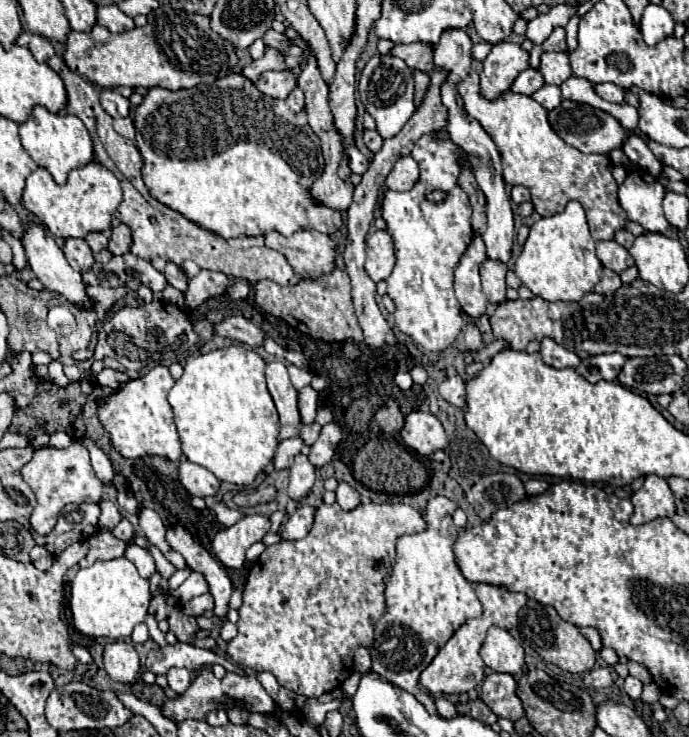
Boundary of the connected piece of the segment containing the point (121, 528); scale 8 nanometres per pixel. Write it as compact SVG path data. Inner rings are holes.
M123 519L123 521L111 531L111 535L117 537L117 539L121 539L121 541L125 541L125 543L129 543L131 537L133 537L133 527L131 527L131 523L129 523L127 519Z

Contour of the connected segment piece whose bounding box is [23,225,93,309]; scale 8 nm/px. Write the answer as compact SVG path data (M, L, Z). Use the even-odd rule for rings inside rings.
M29 225L27 231L25 231L25 237L23 237L23 247L25 247L25 253L27 253L27 261L33 269L33 273L37 275L37 279L53 293L59 293L61 297L65 297L67 301L75 303L77 307L81 309L89 309L93 305L91 297L87 295L85 291L85 283L83 283L83 277L79 271L75 271L69 261L65 259L63 251L59 249L59 245L55 243L53 237L49 237L47 229L43 229L41 225Z

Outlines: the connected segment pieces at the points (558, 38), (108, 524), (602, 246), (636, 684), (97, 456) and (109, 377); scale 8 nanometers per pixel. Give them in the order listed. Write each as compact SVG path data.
M555 27L551 35L541 43L543 51L565 51L565 27Z
M101 501L101 517L99 517L99 529L111 531L121 521L121 515L117 511L117 505L111 501Z
M599 241L597 243L597 257L603 263L603 267L623 273L627 267L633 267L633 257L625 247L621 247L617 241Z
M627 675L627 677L625 677L625 693L627 693L631 699L641 699L641 691L643 691L643 683L641 683L637 677Z
M87 437L85 439L81 439L81 443L89 449L89 453L91 453L91 465L93 465L93 469L95 469L95 475L101 479L101 483L103 485L107 485L107 487L113 487L113 467L111 467L111 461L109 461L109 457L95 445L95 443L91 443Z
M103 369L97 377L95 377L95 383L99 387L111 387L111 389L119 389L129 377L125 373L119 373L115 369Z

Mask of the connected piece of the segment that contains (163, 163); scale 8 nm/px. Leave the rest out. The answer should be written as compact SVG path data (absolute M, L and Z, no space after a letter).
M231 73L225 75L221 79L217 79L215 83L201 83L197 87L191 89L181 89L181 91L169 91L163 87L151 87L149 93L145 95L143 103L137 107L135 111L135 139L137 139L137 147L139 151L143 151L143 179L147 179L147 187L151 191L151 195L161 201L163 205L179 211L181 215L185 215L187 219L191 219L193 223L225 237L255 237L255 235L267 235L271 231L277 231L285 237L293 235L295 231L301 229L315 229L319 233L327 233L333 235L337 229L341 229L343 225L343 215L341 211L333 211L329 207L323 207L319 201L315 201L311 197L311 185L319 179L319 175L323 173L325 161L321 155L321 141L319 137L313 133L313 129L307 123L307 115L305 115L305 101L303 101L303 91L299 87L295 87L291 91L291 95L283 101L277 99L267 99L267 95L263 95L247 77L243 77L241 73Z

